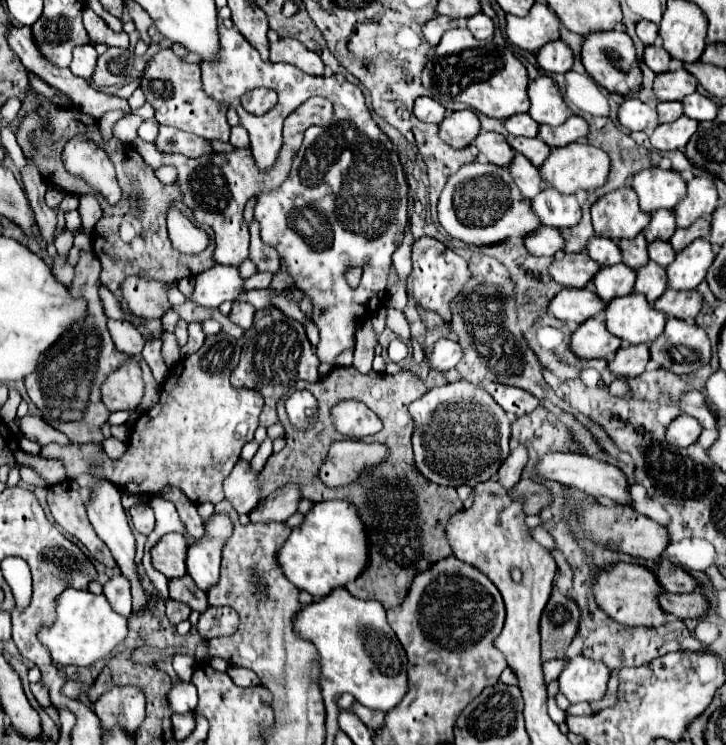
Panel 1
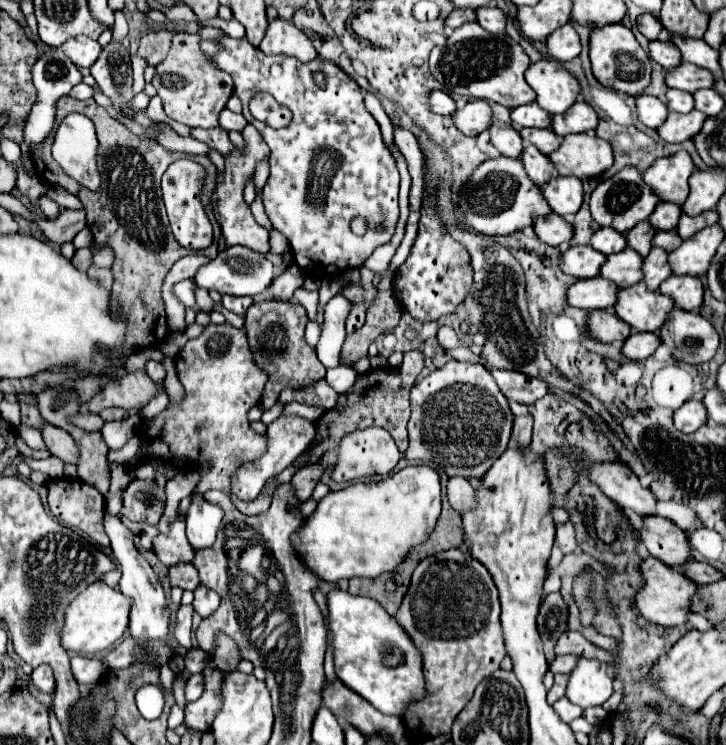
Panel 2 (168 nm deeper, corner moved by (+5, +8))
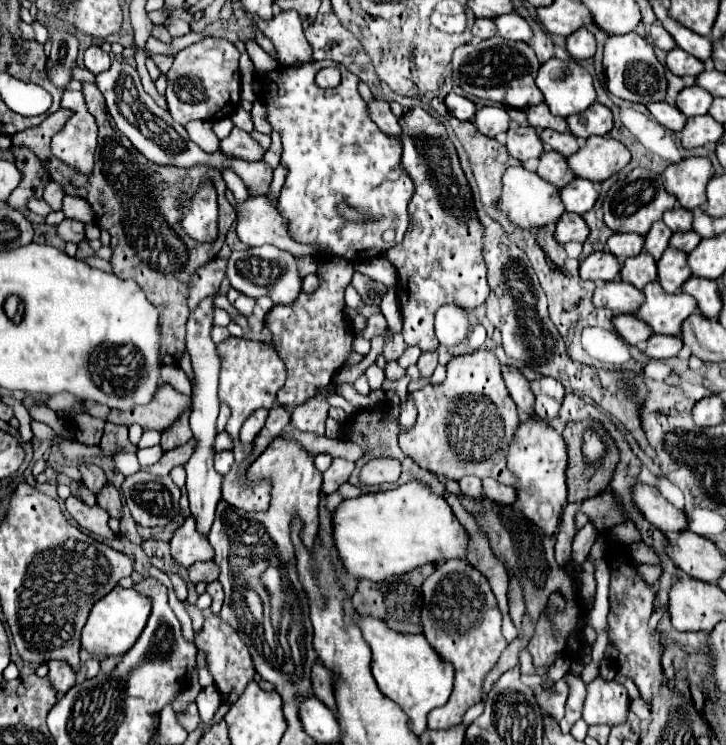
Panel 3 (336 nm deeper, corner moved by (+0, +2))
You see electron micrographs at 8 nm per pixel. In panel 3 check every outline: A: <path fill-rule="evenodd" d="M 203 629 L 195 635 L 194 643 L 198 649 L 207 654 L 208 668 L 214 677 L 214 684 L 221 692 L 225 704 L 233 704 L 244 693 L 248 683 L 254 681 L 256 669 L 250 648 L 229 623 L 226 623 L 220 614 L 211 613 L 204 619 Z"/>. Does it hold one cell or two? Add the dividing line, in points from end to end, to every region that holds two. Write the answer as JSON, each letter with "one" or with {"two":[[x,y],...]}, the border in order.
{"A":"one"}

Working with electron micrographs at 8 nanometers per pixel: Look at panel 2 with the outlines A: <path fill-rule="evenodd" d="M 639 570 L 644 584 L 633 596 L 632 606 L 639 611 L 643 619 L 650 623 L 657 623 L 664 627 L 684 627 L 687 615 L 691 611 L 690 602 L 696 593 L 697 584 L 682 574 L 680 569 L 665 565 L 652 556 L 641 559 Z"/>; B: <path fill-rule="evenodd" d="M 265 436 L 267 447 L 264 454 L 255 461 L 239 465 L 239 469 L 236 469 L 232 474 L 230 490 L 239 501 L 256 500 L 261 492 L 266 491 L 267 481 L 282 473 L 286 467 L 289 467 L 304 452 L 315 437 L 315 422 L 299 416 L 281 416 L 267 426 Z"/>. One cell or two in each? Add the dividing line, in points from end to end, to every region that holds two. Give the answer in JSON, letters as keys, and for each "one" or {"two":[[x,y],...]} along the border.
{"A":"one","B":"one"}

